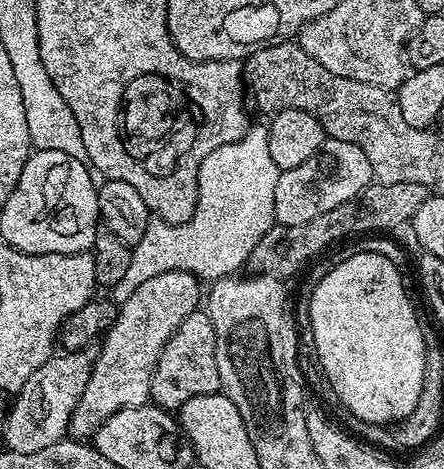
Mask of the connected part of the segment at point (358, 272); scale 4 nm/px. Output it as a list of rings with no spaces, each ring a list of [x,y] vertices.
[[[362,251],[360,254],[352,254],[344,258],[324,278],[320,278],[318,283],[313,285],[314,292],[308,299],[310,309],[310,325],[312,326],[312,338],[316,338],[316,354],[324,366],[324,374],[328,374],[330,390],[338,396],[339,404],[343,404],[356,418],[360,418],[369,424],[380,424],[383,426],[397,425],[399,420],[408,418],[412,410],[416,410],[416,402],[420,402],[420,390],[424,386],[424,370],[426,369],[426,347],[424,338],[427,333],[422,329],[422,324],[418,321],[418,312],[414,309],[414,304],[410,301],[410,296],[406,293],[406,284],[402,281],[403,273],[388,258],[380,258],[380,254]]]

